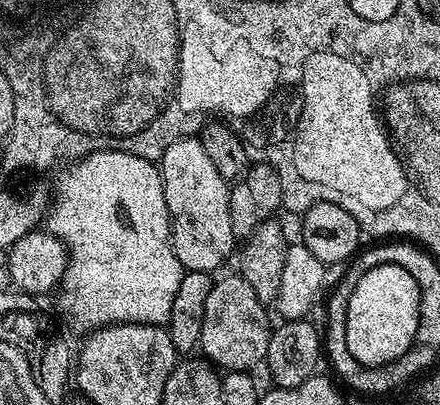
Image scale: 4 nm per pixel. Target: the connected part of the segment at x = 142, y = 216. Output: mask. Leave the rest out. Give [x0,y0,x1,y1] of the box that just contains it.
[47,149,183,331]

